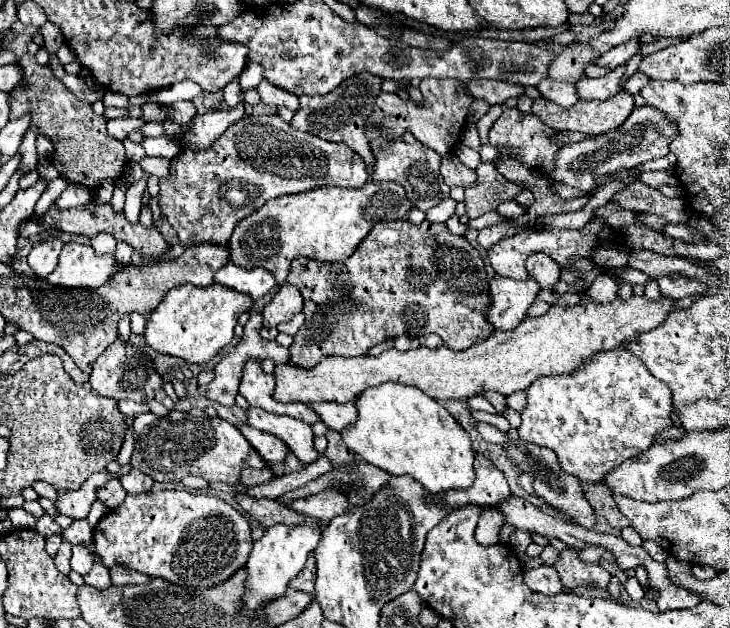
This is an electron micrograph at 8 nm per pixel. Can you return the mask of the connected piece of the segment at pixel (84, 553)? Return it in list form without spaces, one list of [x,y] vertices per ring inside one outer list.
[[[74,545],[72,547],[72,569],[78,571],[80,575],[86,575],[92,567],[92,555],[84,545]]]

